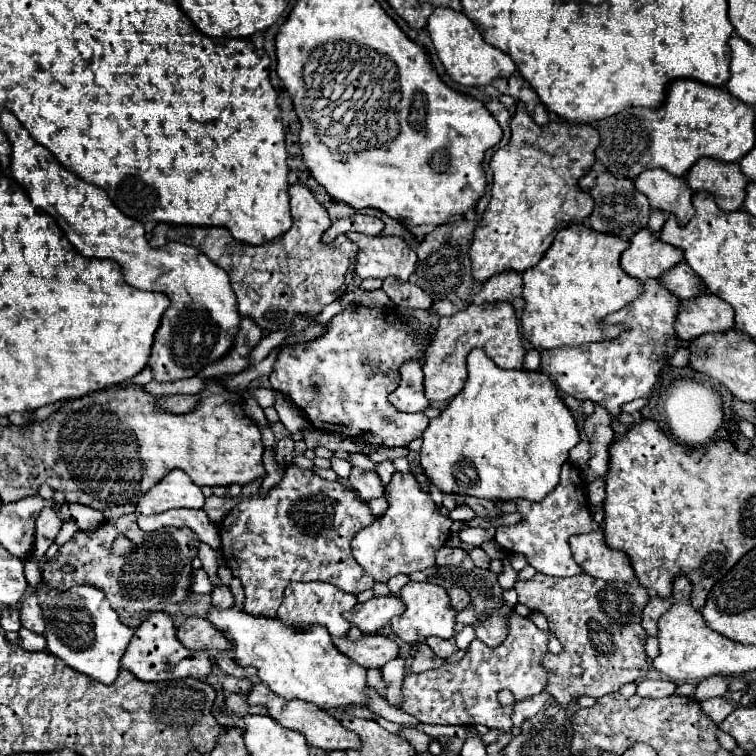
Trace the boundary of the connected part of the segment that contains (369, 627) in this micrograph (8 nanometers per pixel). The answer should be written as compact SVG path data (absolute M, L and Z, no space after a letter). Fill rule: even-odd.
M383 595L373 597L365 603L357 603L349 613L345 613L345 619L357 625L365 635L377 633L383 629L391 617L403 613L403 601L395 595Z

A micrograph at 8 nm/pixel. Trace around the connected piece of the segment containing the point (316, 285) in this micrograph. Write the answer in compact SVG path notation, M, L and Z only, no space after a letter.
M307 185L289 187L293 227L261 247L245 245L231 239L225 227L191 227L191 225L165 225L159 223L153 229L151 247L161 247L165 241L183 241L203 251L215 265L227 271L231 287L239 299L241 317L253 319L265 331L289 331L297 315L313 319L325 305L341 297L345 279L351 275L351 267L357 257L357 247L345 235L333 243L321 243L321 235L329 229L331 219L325 207L313 197Z

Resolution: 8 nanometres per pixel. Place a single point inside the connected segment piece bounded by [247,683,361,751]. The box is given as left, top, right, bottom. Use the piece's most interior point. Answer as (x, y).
(321, 730)

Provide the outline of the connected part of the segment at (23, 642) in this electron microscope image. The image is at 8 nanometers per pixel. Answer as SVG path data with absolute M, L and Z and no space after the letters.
M25 627L19 629L19 645L23 649L27 649L27 651L45 651L47 649L45 637L43 635L37 635L37 633L31 633Z

